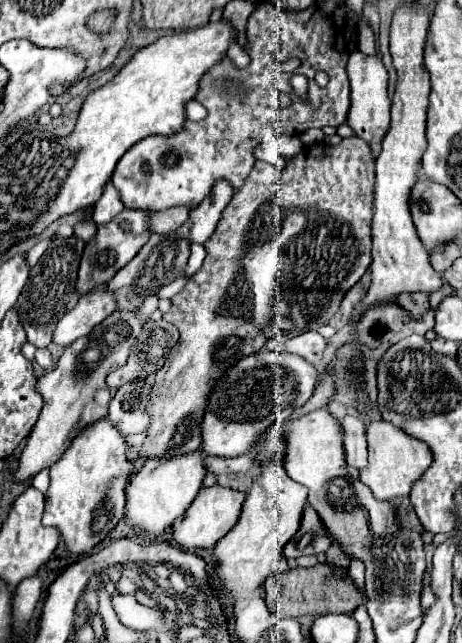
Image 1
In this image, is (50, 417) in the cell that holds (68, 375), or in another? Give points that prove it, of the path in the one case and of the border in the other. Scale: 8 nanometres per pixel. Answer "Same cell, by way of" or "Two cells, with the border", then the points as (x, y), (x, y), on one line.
Same cell, by way of (58, 396)

